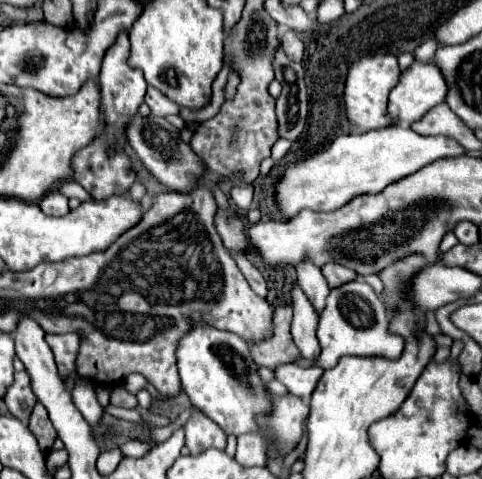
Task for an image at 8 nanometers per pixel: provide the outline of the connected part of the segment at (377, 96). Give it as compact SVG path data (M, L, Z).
M394 54L364 56L350 64L346 82L344 82L344 104L346 104L348 122L358 132L368 132L368 130L374 130L374 126L384 124L388 92L398 82L398 78L400 78L400 68L398 68L398 58Z

